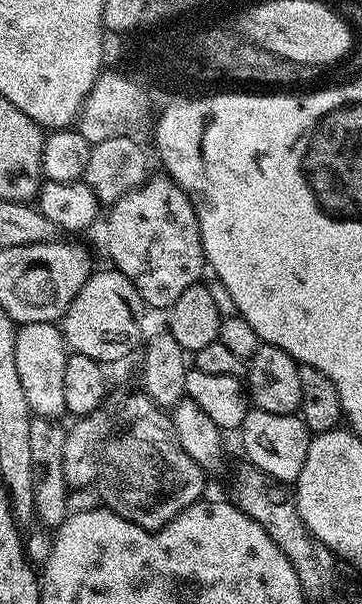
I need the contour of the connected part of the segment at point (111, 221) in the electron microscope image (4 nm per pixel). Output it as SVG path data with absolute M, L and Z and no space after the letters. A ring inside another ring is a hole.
M166 175L148 176L139 188L129 191L121 199L110 206L107 217L107 253L111 256L110 264L118 269L133 287L137 287L137 295L144 306L150 309L170 310L177 298L189 287L200 284L204 280L203 269L208 268L207 256L203 254L203 244L199 234L199 224L195 209L186 193Z

